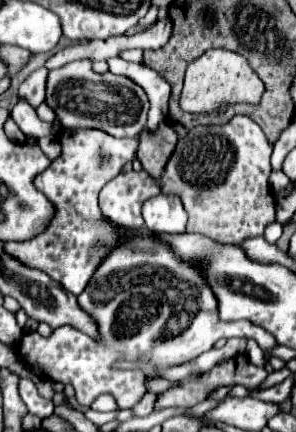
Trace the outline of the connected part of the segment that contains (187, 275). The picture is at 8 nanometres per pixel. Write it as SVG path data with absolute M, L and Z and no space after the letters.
M134 230L134 236L128 236L124 246L112 250L112 254L102 262L102 266L92 276L86 290L78 296L78 304L82 304L82 308L86 308L86 312L90 312L90 316L98 320L98 340L70 326L62 326L52 330L50 336L40 336L38 332L22 332L22 342L18 342L18 352L30 368L40 370L42 374L46 370L46 374L54 382L72 384L76 390L76 400L82 406L90 406L94 398L100 394L112 394L120 408L134 408L142 400L142 396L148 392L146 384L156 376L146 374L140 368L116 370L112 364L120 360L146 364L156 370L166 370L198 358L202 352L210 350L220 338L234 338L234 336L254 338L265 354L278 345L269 332L256 324L250 324L246 320L222 322L218 318L216 298L208 288L208 284L202 280L202 276L194 268L188 268L188 264L180 262L164 244L154 240L152 234L146 232L146 236L140 236L140 230L138 236Z

